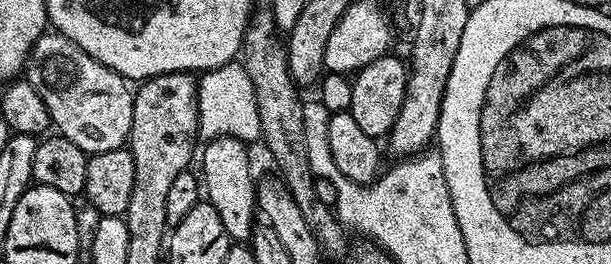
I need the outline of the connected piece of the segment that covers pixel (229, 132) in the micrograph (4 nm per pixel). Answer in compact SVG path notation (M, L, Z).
M231 63L219 69L207 69L197 78L198 82L198 137L239 137L247 143L261 138L260 111L256 91L245 64Z

